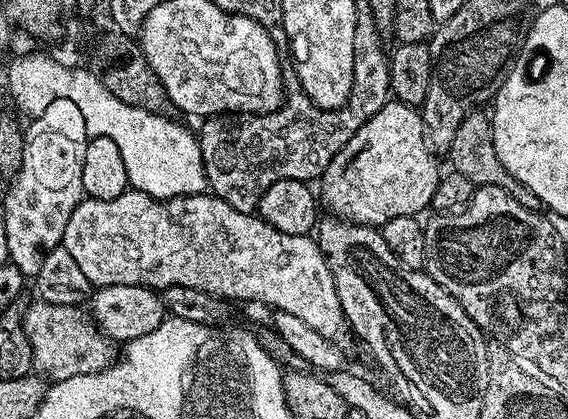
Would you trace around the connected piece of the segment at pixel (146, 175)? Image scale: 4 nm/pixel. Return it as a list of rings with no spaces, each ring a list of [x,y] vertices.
[[[90,71],[82,76],[80,92],[64,92],[56,86],[51,99],[78,106],[82,118],[86,118],[89,137],[105,136],[118,144],[118,150],[122,150],[122,162],[126,162],[128,183],[135,191],[166,200],[174,196],[199,196],[208,188],[197,133],[175,124],[168,114],[148,112],[122,102],[122,98],[114,98],[114,94],[110,94]]]

